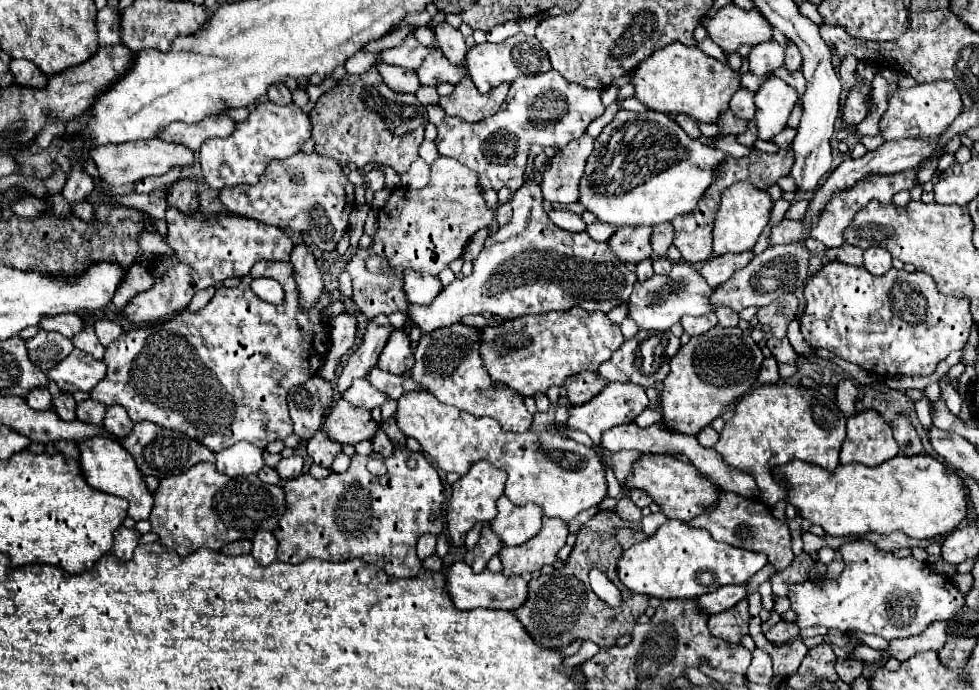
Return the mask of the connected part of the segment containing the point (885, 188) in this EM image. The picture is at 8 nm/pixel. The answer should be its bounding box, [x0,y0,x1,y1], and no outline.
[812,170,916,248]

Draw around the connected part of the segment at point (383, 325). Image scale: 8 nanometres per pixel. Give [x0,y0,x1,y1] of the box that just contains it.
[336,314,394,392]

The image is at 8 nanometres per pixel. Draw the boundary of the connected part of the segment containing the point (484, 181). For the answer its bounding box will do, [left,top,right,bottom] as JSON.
[426,70,604,192]

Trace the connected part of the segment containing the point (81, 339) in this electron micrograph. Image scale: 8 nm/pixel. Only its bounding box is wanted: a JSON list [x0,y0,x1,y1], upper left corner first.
[72,318,104,360]

